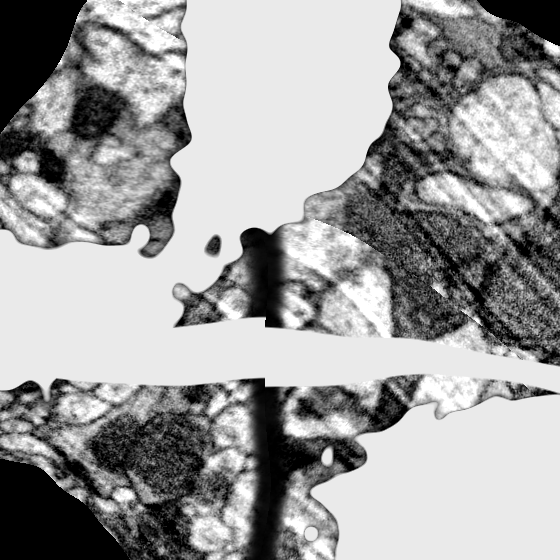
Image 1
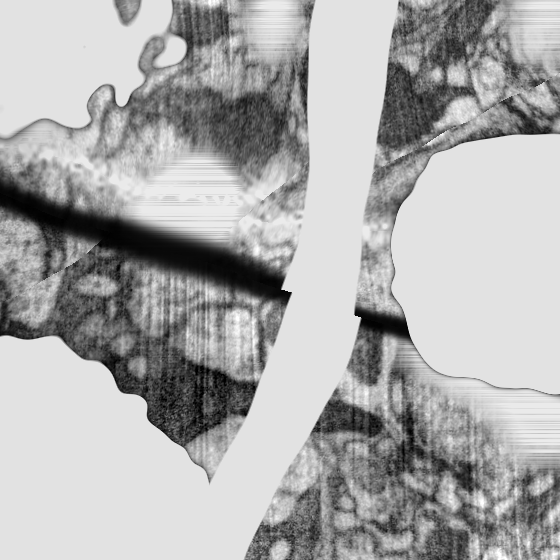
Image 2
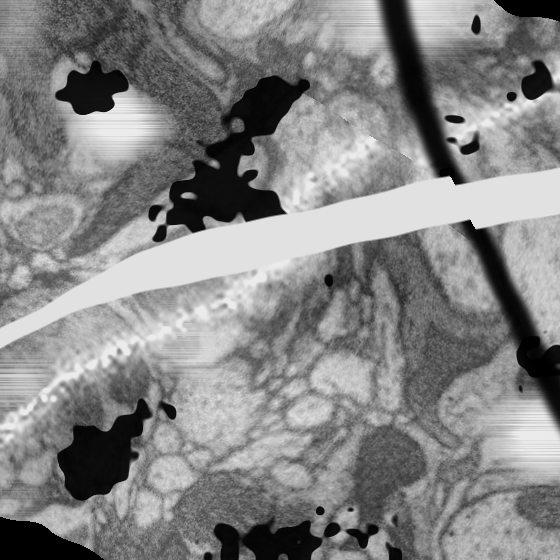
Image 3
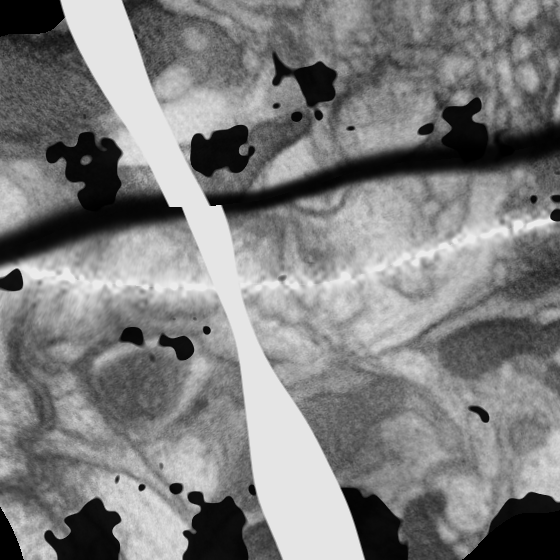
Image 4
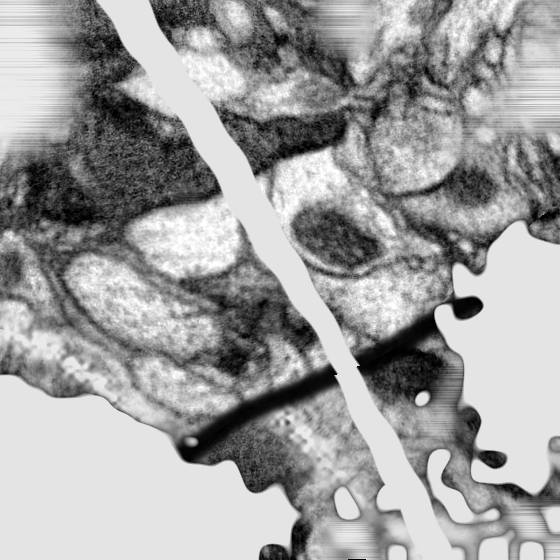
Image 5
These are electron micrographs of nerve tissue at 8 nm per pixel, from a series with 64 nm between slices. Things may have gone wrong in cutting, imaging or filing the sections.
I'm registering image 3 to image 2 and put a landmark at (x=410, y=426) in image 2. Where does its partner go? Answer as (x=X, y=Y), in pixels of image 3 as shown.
(x=61, y=277)

